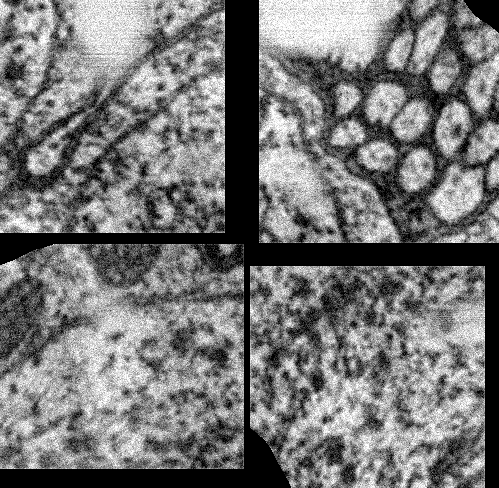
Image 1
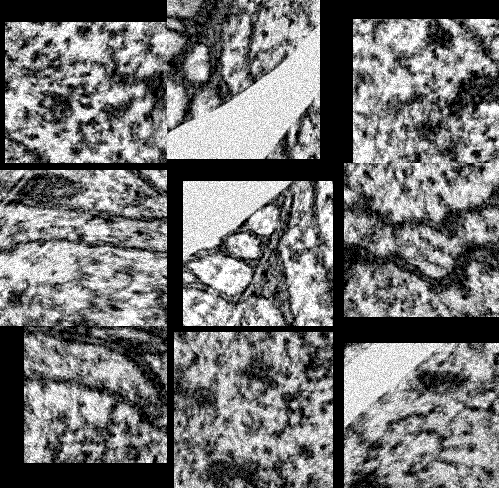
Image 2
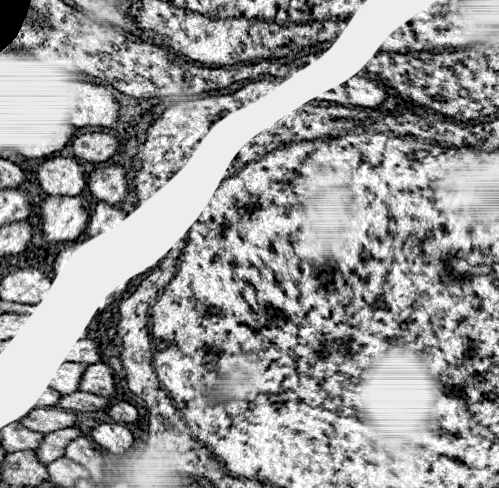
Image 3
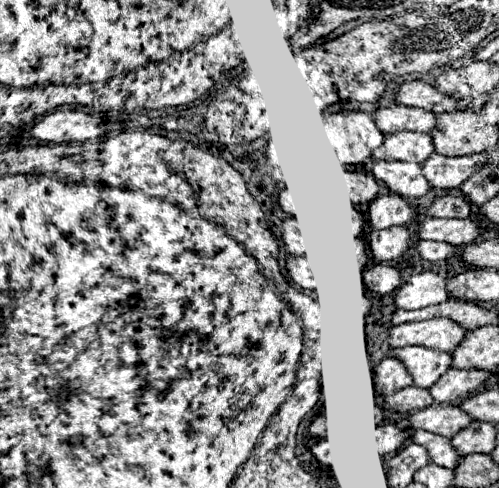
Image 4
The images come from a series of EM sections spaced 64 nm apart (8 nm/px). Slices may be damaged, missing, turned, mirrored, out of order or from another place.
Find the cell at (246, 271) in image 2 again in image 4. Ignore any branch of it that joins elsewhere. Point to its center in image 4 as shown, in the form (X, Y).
(349, 137)

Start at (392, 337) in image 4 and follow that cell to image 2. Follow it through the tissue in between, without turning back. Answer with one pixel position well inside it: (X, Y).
(175, 0)

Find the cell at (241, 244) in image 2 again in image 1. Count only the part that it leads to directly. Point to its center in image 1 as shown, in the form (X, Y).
(420, 167)

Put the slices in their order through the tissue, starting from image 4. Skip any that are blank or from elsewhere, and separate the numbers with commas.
4, 3, 1, 2

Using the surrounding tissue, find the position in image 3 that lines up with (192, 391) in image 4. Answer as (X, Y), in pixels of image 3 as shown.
(271, 366)

